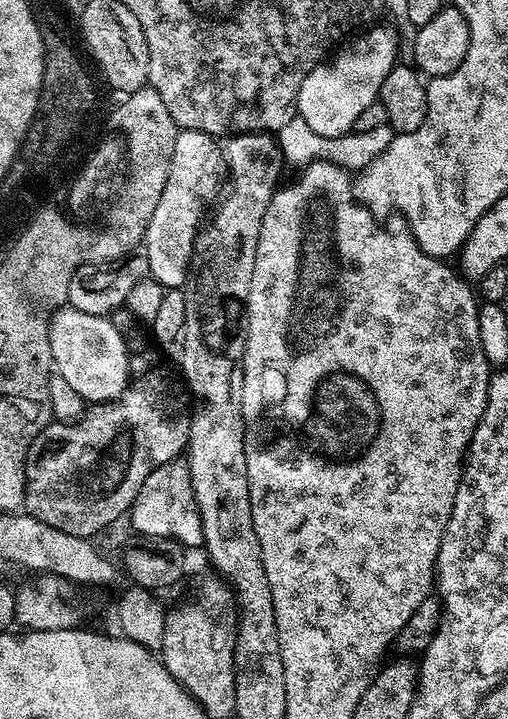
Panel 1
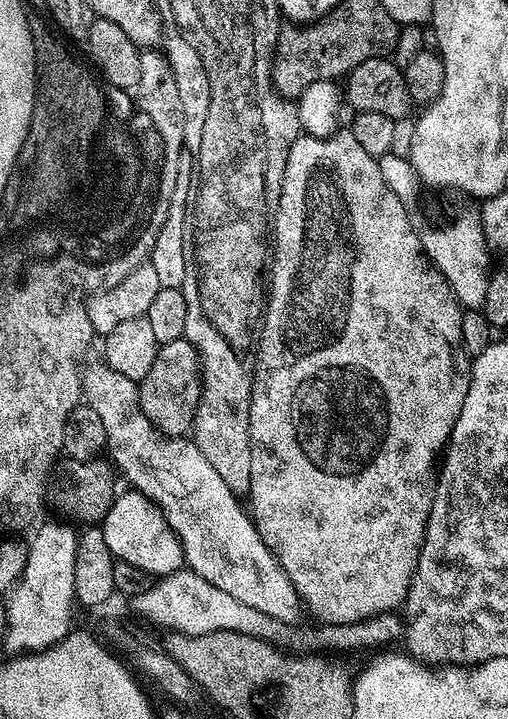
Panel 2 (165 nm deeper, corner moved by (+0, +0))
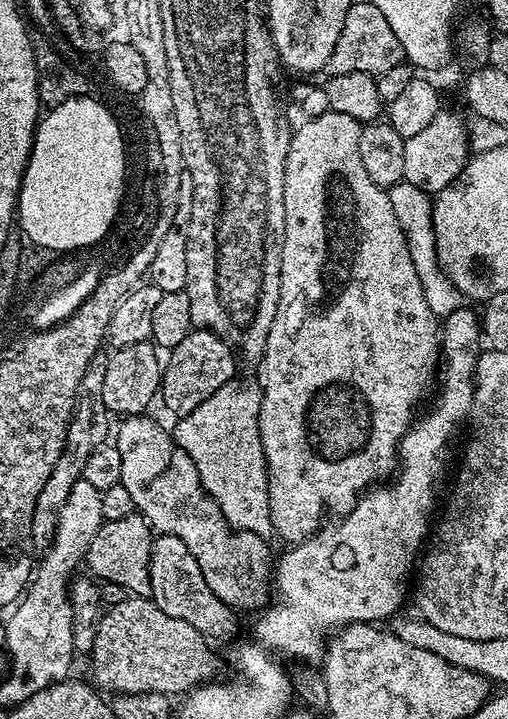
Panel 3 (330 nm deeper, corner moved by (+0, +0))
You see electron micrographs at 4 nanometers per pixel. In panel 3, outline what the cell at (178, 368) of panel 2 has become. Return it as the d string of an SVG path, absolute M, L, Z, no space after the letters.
M204 328L186 334L186 338L182 338L182 342L178 342L167 356L158 396L161 401L164 399L166 407L176 411L177 417L193 412L199 404L206 402L206 398L210 398L210 394L229 384L237 375L238 356L232 345Z

